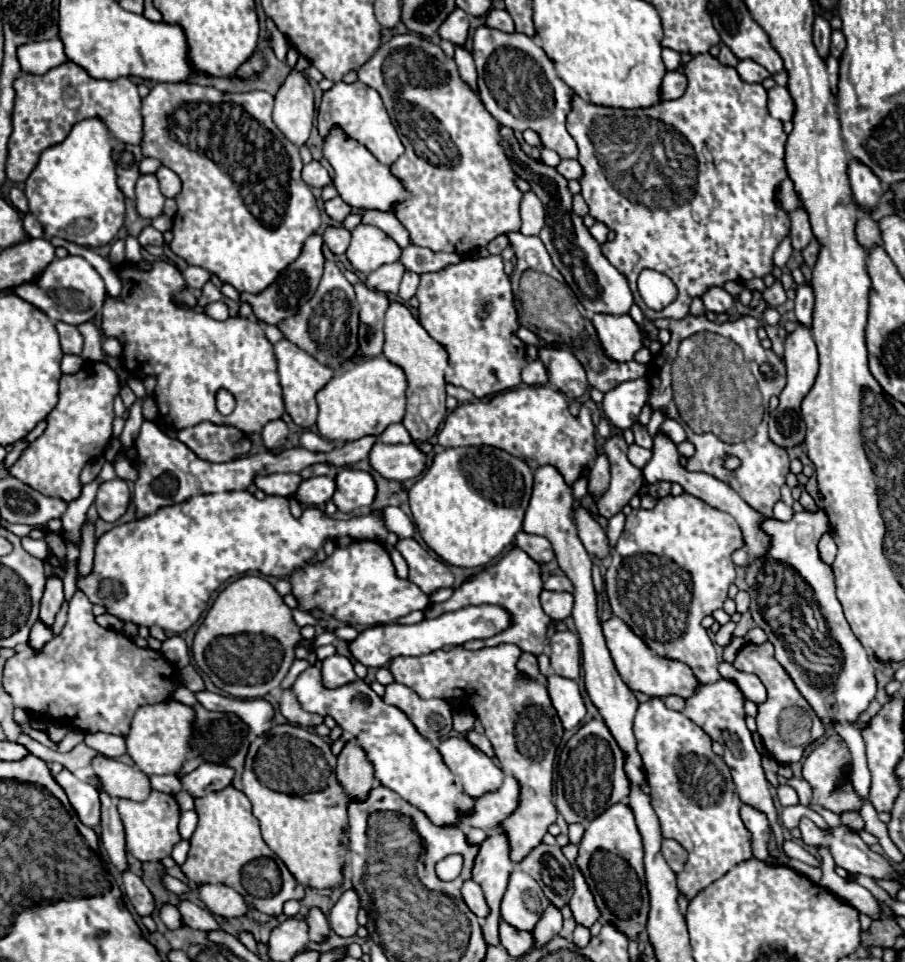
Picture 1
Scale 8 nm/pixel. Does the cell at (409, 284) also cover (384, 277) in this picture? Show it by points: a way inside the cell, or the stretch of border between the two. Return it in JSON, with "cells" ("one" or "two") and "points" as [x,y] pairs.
{"cells":"two","points":[[398,294],[400,283],[403,279],[403,274],[406,274],[407,270]]}

